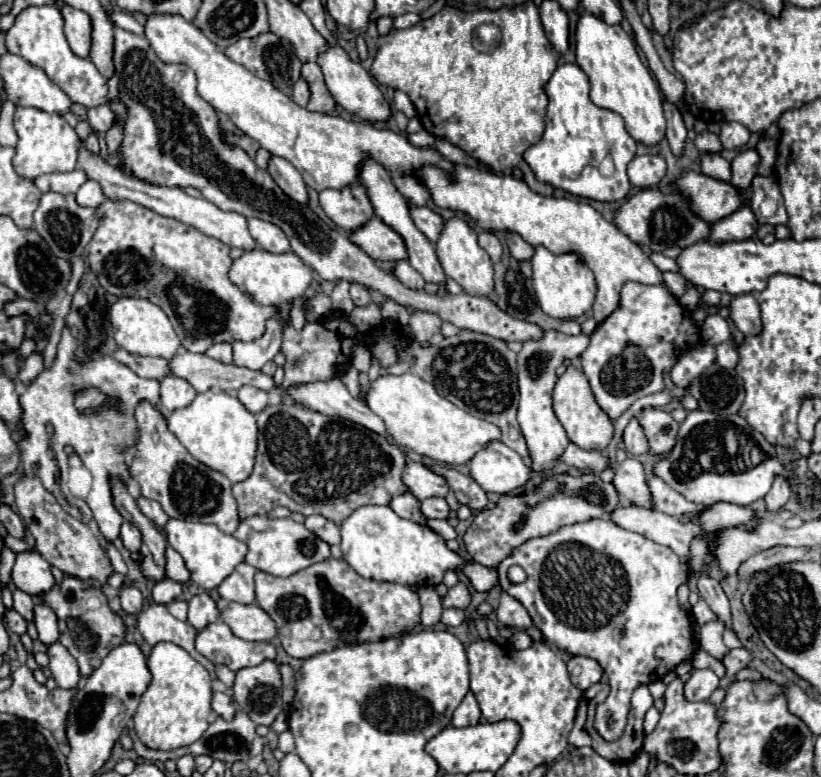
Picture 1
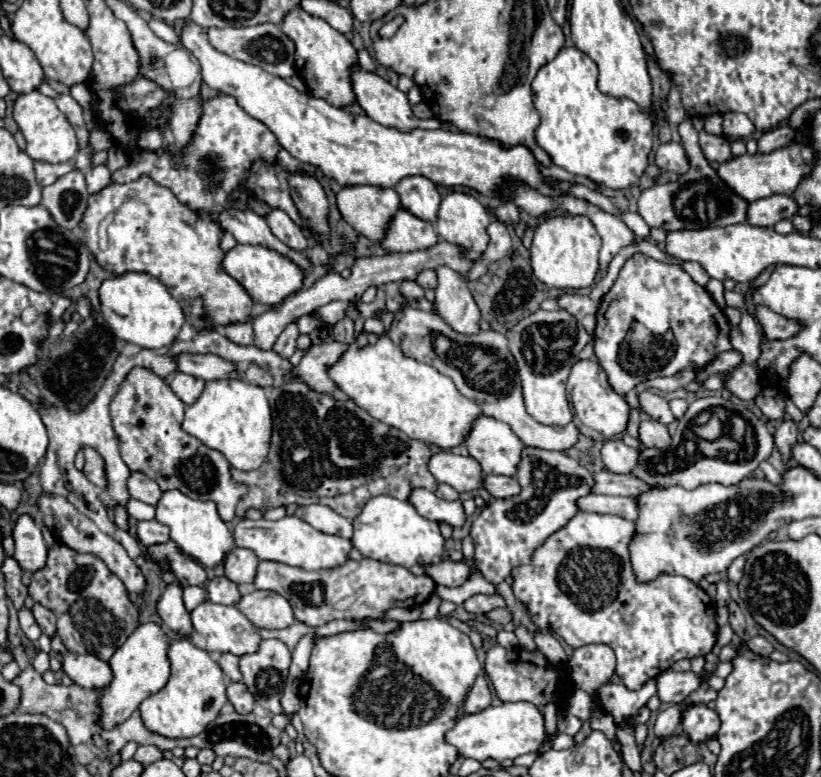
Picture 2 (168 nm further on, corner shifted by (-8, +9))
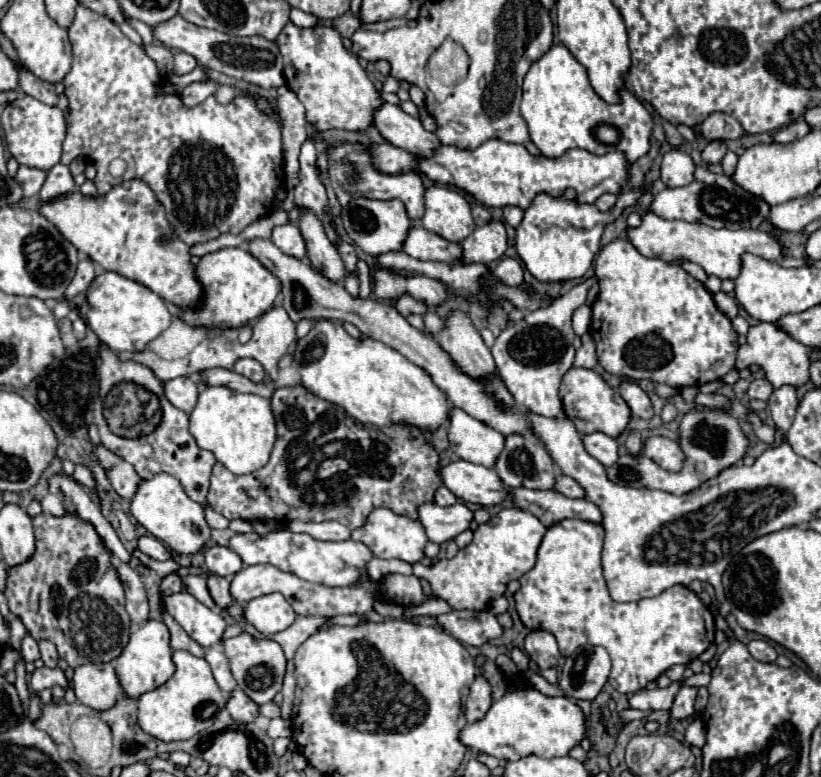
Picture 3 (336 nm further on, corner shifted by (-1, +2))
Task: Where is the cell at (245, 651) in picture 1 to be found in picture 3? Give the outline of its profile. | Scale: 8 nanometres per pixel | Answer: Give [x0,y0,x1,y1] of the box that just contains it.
[163,592,227,648]

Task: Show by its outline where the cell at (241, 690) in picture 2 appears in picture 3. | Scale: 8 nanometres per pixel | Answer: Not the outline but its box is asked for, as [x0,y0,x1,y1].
[227,688,259,724]

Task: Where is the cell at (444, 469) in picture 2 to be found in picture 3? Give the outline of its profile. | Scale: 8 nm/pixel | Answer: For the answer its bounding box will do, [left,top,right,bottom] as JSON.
[439,460,509,506]

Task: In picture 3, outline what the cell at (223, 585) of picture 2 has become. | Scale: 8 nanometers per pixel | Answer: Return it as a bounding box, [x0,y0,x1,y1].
[207,574,233,610]

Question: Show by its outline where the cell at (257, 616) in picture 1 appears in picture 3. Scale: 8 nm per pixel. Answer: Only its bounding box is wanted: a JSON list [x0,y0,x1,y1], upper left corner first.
[243,592,297,636]

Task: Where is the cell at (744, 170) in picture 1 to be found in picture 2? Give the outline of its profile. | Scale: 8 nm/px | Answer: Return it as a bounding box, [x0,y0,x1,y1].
[758,123,796,153]

